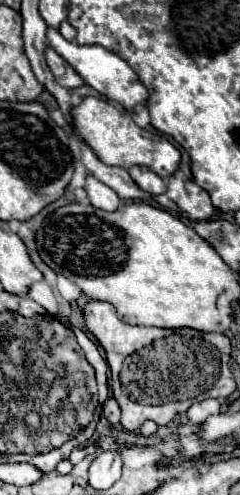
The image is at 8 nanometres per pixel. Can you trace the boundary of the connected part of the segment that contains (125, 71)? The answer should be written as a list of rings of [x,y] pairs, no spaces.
[[[47,29],[47,43],[53,51],[57,51],[77,73],[79,77],[91,85],[95,91],[103,93],[109,101],[117,101],[121,107],[125,109],[133,109],[135,105],[145,105],[145,99],[147,99],[147,89],[143,89],[141,81],[135,77],[135,71],[113,51],[105,49],[105,47],[99,47],[99,45],[77,45],[77,43],[71,43],[67,39],[61,37],[59,29]]]

